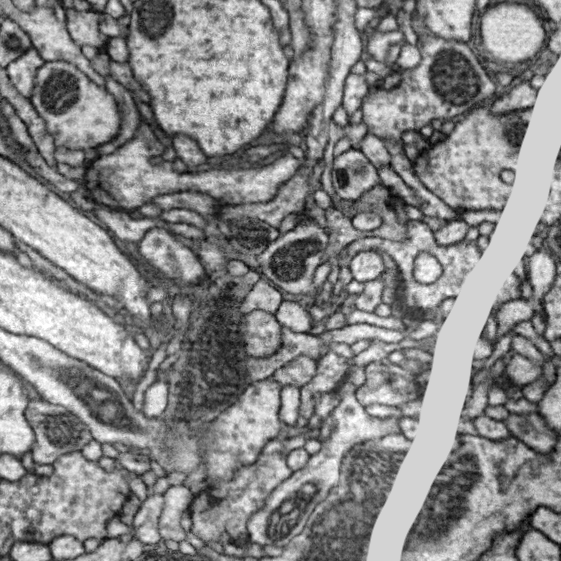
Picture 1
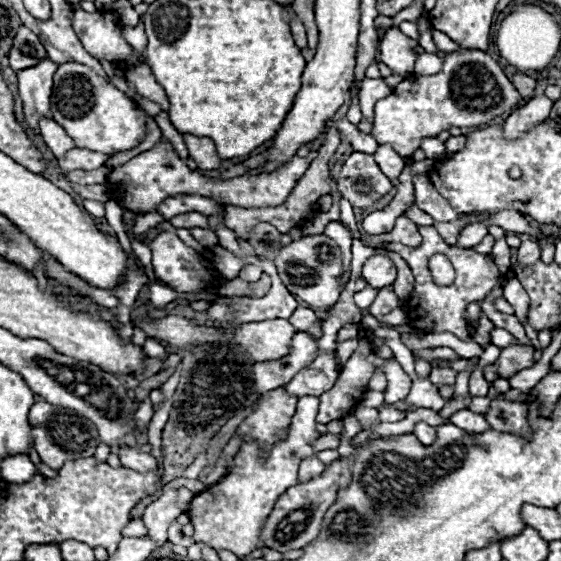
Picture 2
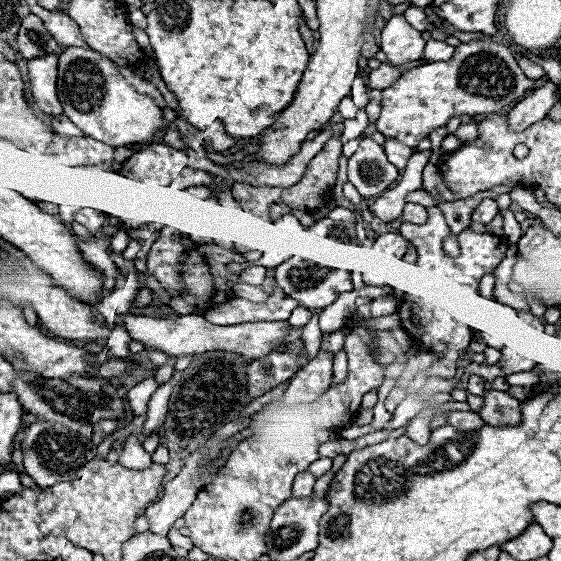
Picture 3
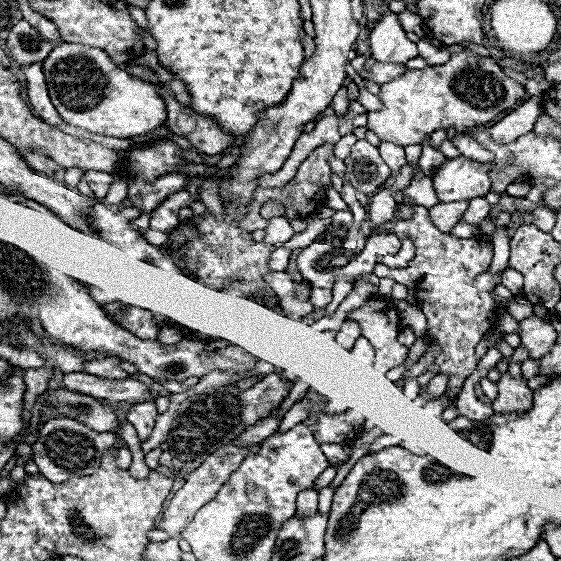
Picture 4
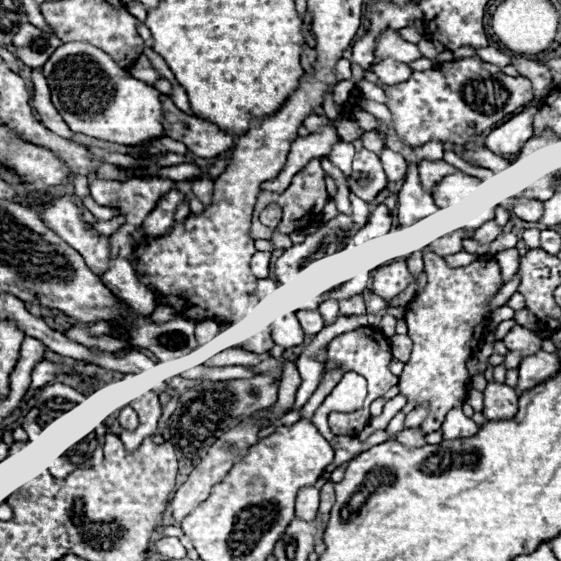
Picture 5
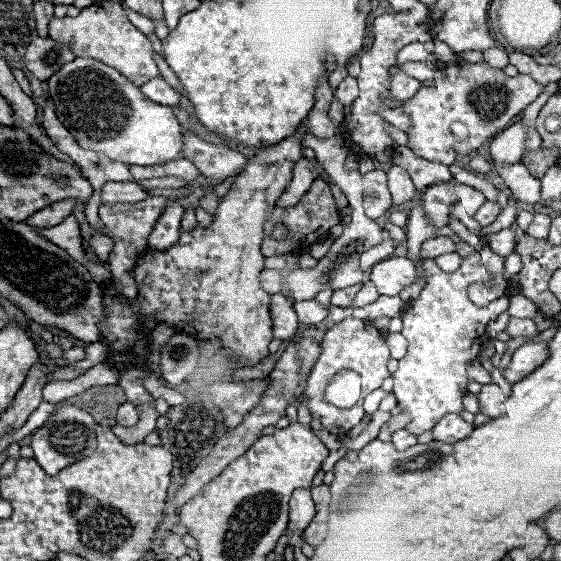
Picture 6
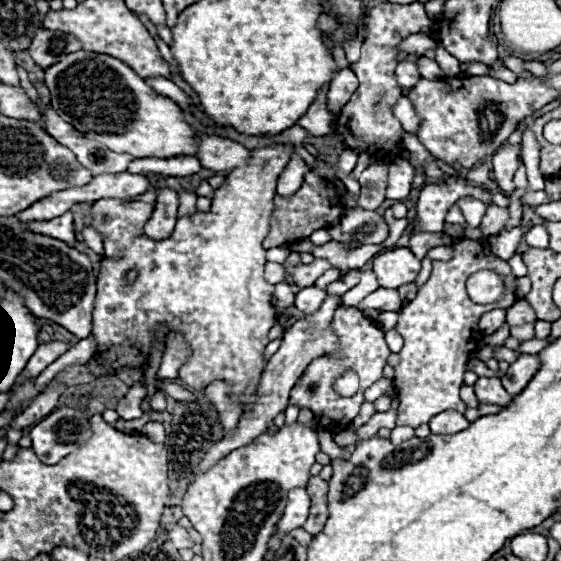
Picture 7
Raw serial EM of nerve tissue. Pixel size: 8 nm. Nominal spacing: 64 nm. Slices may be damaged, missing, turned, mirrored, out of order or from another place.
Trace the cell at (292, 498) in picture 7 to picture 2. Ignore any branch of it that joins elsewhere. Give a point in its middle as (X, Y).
(312, 467)

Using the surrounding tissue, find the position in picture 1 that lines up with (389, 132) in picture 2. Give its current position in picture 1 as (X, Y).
(378, 128)

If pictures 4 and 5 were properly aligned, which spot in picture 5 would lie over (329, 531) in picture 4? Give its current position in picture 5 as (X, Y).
(332, 522)

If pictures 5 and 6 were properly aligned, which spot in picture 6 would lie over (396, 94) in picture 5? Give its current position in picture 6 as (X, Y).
(403, 111)

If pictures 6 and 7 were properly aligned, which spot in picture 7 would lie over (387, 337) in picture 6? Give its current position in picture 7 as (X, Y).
(385, 329)

